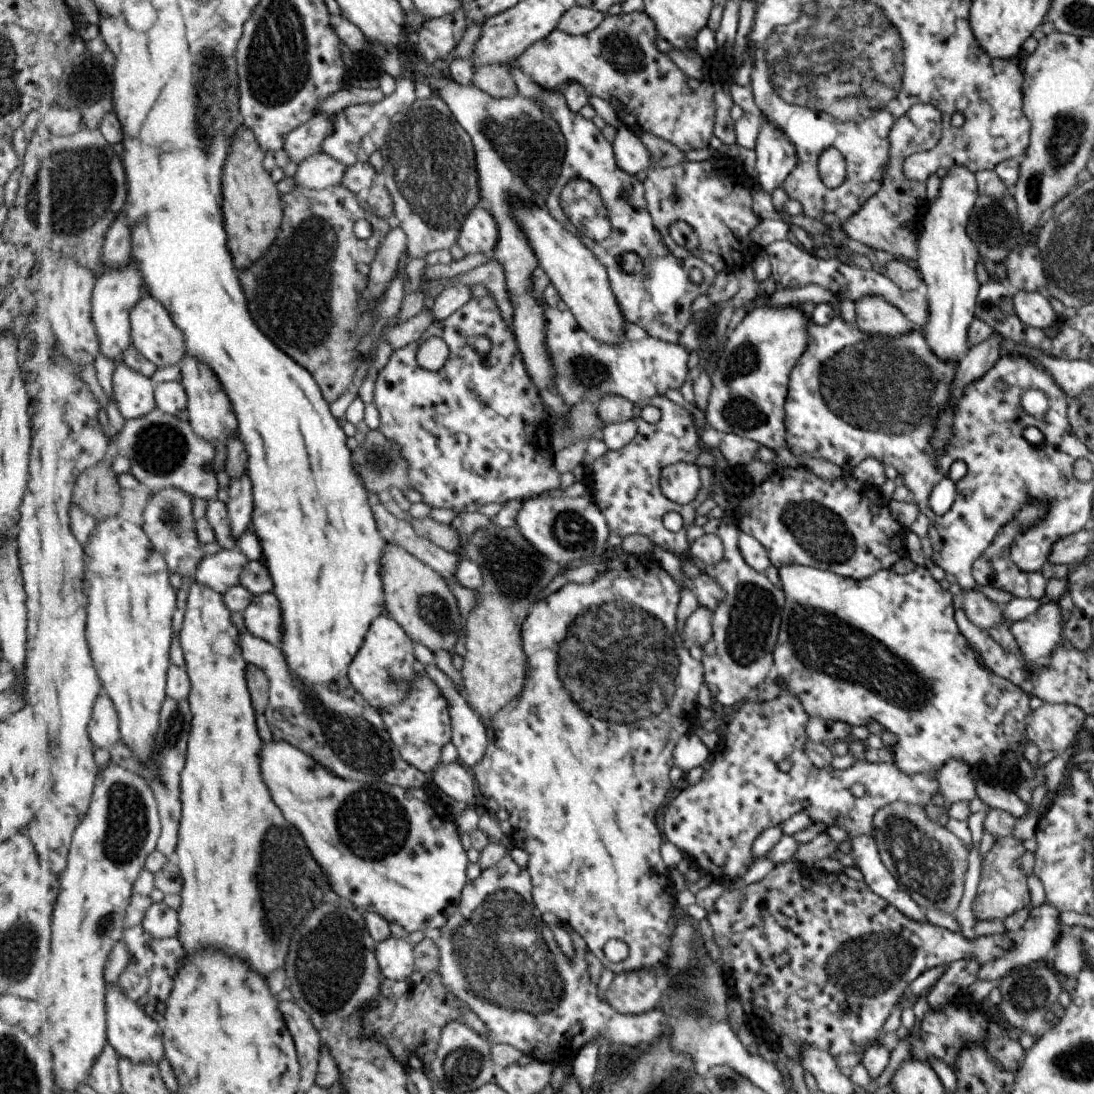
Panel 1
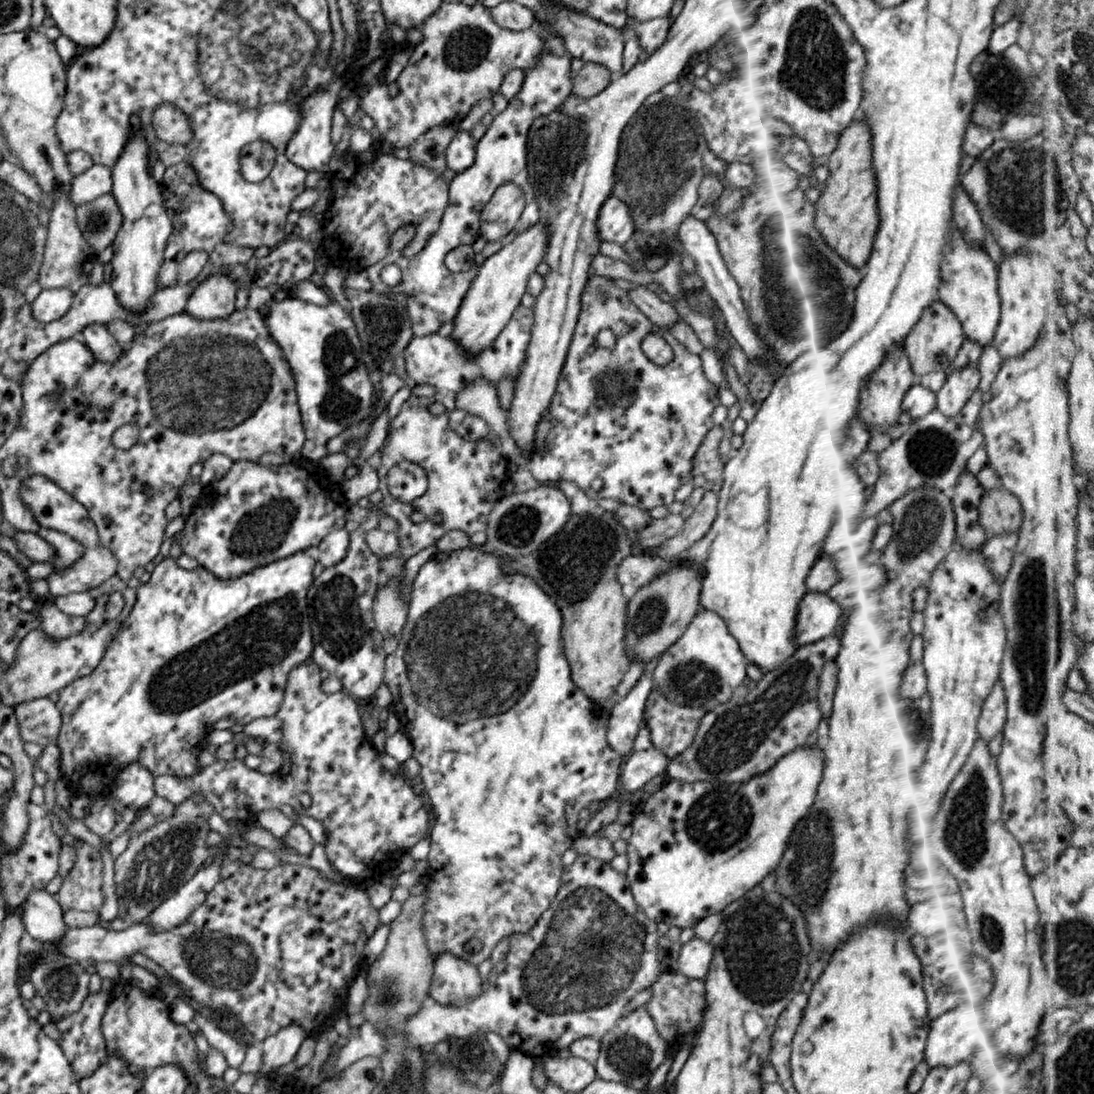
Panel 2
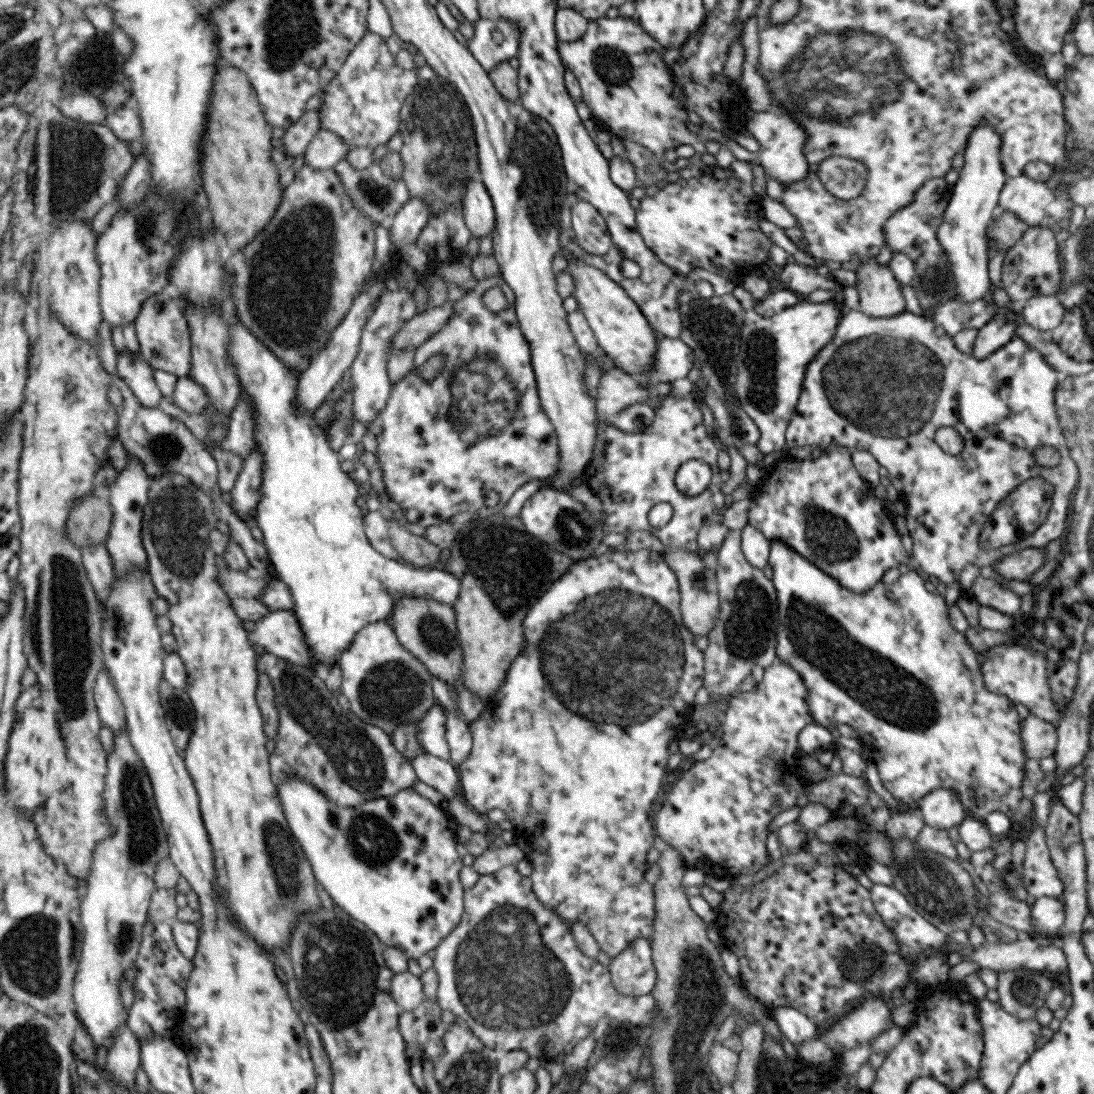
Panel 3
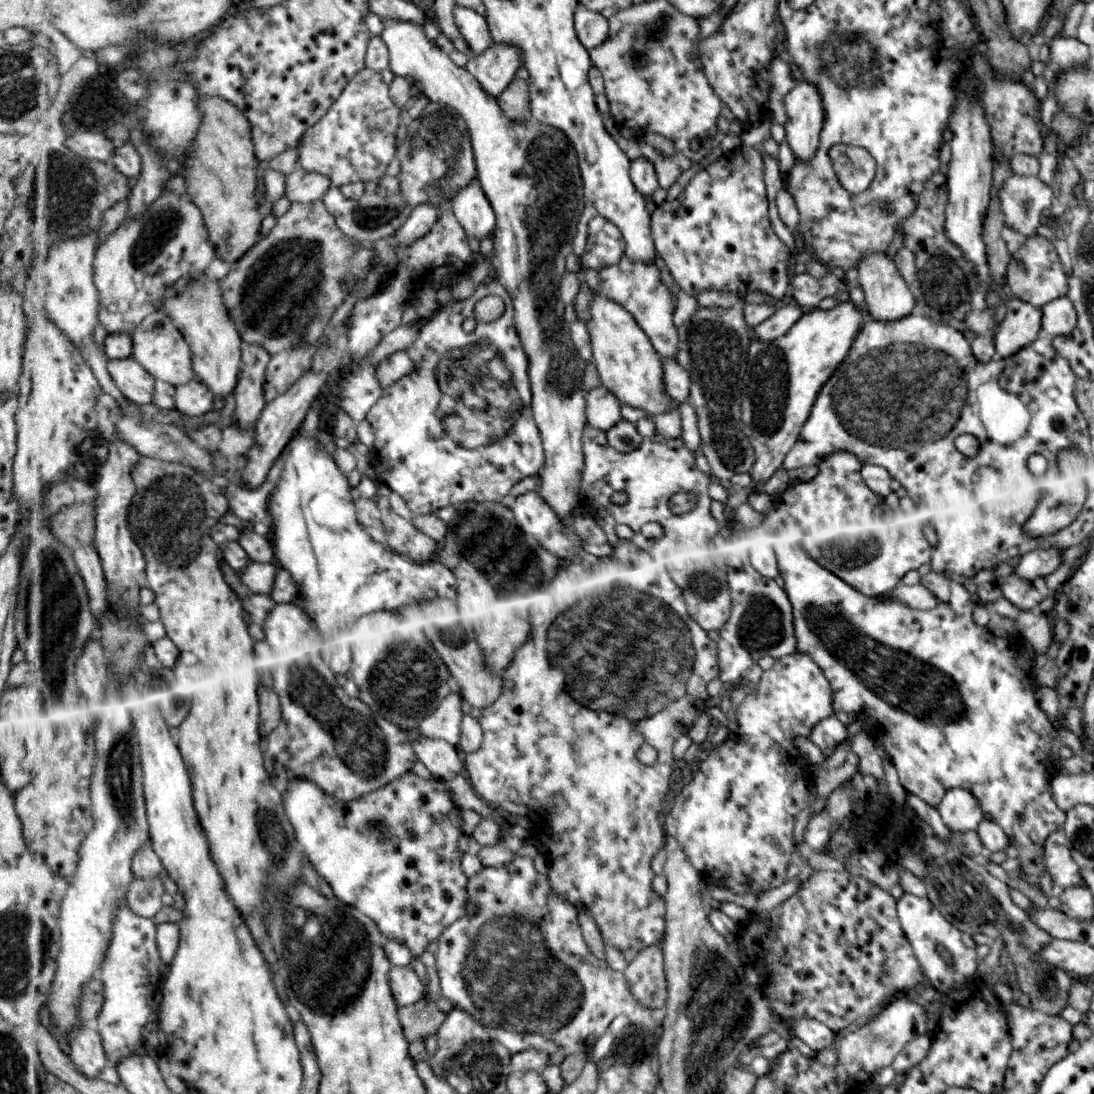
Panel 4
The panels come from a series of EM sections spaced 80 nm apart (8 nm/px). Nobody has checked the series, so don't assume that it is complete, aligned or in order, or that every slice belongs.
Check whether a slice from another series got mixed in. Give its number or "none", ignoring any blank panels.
none

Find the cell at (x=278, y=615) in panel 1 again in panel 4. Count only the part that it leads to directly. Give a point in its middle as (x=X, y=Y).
(x=291, y=633)

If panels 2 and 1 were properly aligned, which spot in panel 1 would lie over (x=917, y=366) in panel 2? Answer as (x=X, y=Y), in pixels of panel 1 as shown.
(x=177, y=360)

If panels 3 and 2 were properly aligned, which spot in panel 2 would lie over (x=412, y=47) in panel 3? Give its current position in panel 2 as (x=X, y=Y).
(x=690, y=69)

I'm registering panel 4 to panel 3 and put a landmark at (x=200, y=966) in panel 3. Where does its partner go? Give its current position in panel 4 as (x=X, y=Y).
(x=175, y=966)

